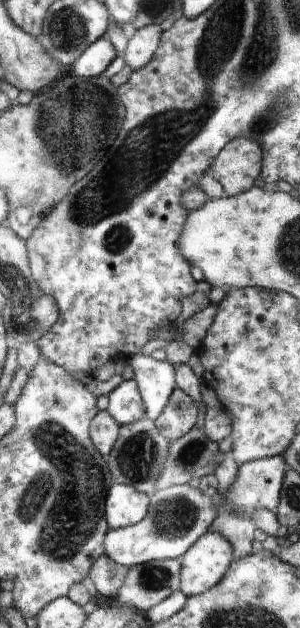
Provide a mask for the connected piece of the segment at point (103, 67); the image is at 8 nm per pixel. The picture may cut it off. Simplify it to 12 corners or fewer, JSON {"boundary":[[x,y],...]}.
{"boundary":[[102,38],[78,58],[78,77],[102,77],[118,58]]}

